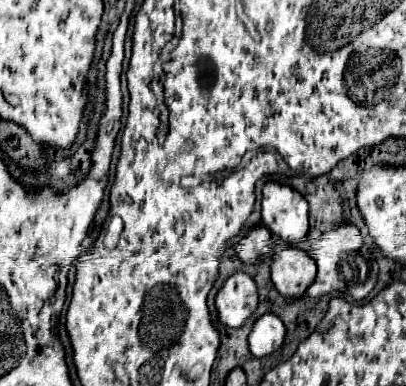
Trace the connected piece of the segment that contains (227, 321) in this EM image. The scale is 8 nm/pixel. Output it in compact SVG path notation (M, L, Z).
M234 273L216 295L218 317L226 327L242 327L258 307L258 287L246 273Z

